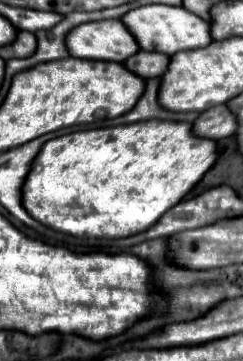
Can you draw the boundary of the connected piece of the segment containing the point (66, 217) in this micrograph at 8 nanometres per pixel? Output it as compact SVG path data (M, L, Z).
M152 119L110 129L76 131L50 139L42 147L24 183L24 207L36 221L74 237L130 237L152 227L168 209L180 203L216 159L216 141L192 135L192 123Z

